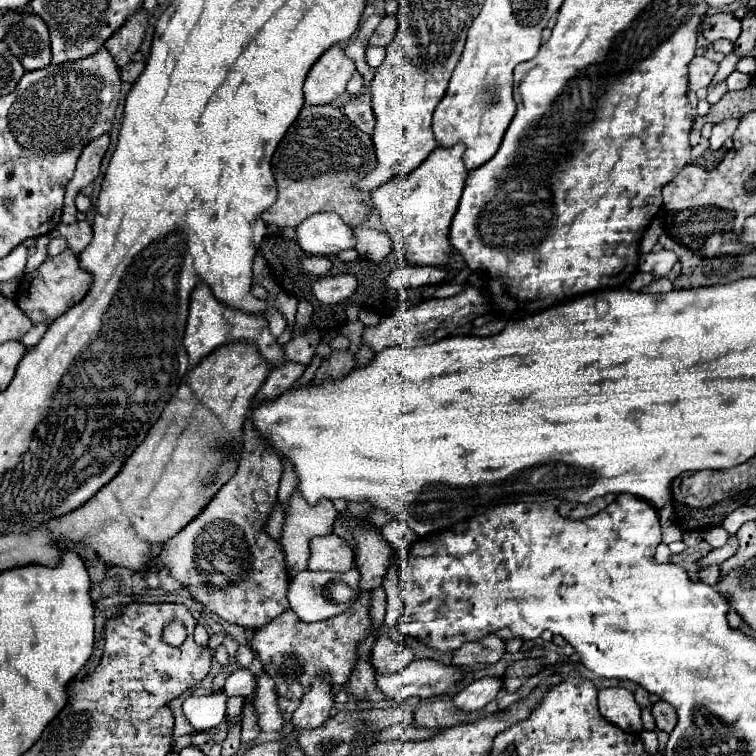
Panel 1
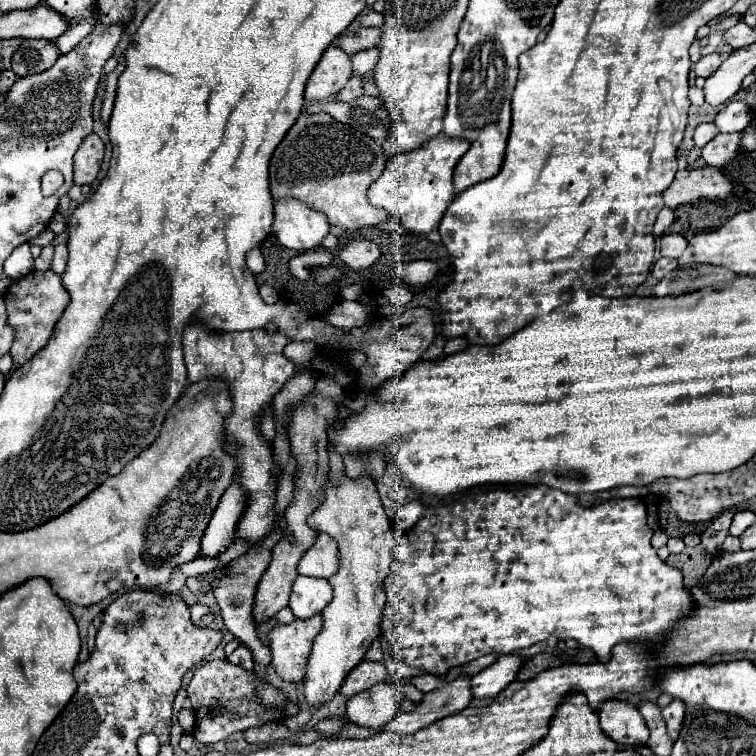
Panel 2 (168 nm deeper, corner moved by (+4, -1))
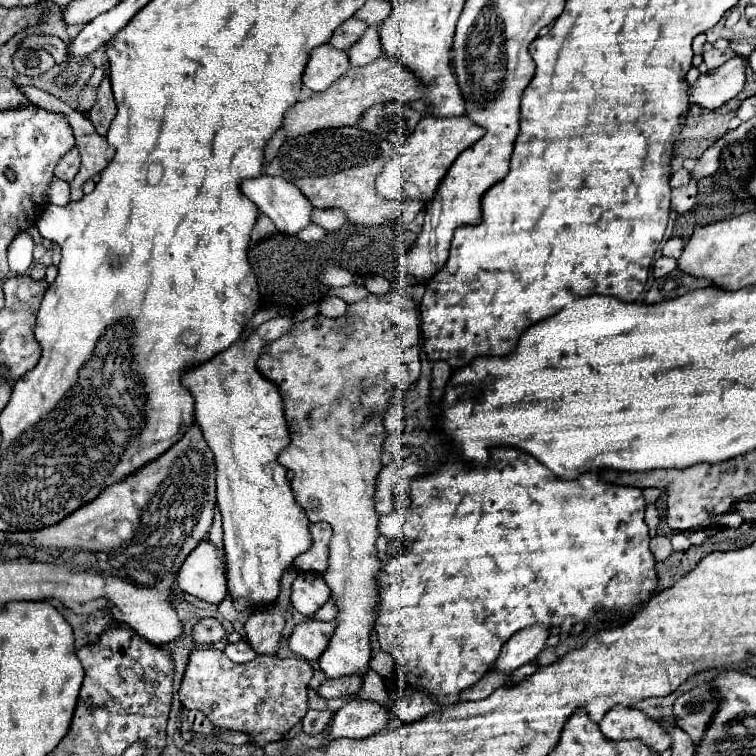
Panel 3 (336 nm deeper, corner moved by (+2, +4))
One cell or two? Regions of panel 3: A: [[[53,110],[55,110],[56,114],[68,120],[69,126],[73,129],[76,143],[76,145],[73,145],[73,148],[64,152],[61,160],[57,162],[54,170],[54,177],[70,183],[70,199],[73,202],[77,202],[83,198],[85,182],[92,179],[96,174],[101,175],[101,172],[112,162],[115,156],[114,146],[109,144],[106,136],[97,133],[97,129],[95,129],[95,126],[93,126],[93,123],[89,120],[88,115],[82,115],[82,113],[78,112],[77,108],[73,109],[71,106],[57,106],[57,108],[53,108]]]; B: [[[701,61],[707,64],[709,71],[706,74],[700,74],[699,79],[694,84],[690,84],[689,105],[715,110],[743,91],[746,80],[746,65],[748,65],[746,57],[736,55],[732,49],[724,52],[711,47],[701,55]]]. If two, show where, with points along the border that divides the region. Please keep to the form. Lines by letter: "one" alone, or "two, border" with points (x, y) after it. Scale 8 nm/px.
A: two, border (76, 144), (80, 156), (79, 169), (69, 182)
B: two, border (736, 55), (721, 65), (709, 69)

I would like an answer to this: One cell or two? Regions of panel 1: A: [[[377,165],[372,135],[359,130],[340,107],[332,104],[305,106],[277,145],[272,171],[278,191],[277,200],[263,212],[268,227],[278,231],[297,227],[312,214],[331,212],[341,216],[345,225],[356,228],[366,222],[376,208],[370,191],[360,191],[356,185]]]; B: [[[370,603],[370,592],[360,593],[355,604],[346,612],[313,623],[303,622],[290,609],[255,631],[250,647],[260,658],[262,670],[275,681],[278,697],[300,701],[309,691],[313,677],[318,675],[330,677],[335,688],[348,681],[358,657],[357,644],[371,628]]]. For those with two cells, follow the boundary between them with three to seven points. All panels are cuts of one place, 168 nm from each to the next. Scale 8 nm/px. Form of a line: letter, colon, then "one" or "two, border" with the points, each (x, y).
A: one
B: one

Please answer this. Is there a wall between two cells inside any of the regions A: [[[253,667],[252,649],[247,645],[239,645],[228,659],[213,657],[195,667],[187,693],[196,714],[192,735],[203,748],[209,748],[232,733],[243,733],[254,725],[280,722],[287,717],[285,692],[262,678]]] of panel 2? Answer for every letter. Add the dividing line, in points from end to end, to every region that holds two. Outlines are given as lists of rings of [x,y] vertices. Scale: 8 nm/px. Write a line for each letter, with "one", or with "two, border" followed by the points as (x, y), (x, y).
A: two, border (227, 660), (240, 665), (253, 671)

